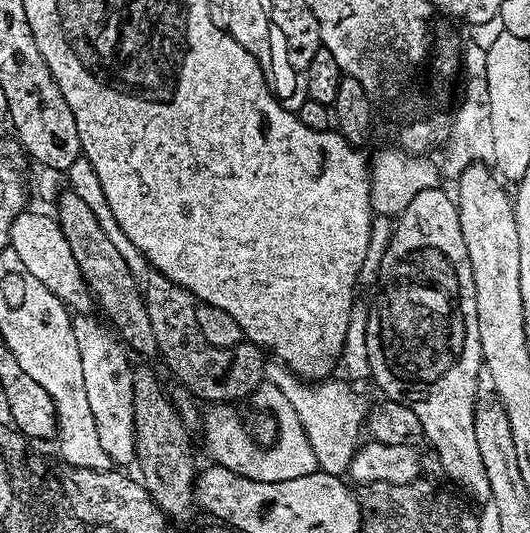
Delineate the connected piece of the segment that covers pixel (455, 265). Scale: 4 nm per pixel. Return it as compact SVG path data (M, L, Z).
M438 186L416 194L411 204L396 217L387 254L383 254L383 262L379 266L375 285L377 297L372 297L369 306L367 355L372 383L377 383L388 399L408 406L415 413L442 470L471 499L488 501L491 482L487 482L487 470L483 467L483 458L479 458L479 442L475 438L475 414L479 403L477 379L483 376L475 281L460 230L456 199L443 189Z

